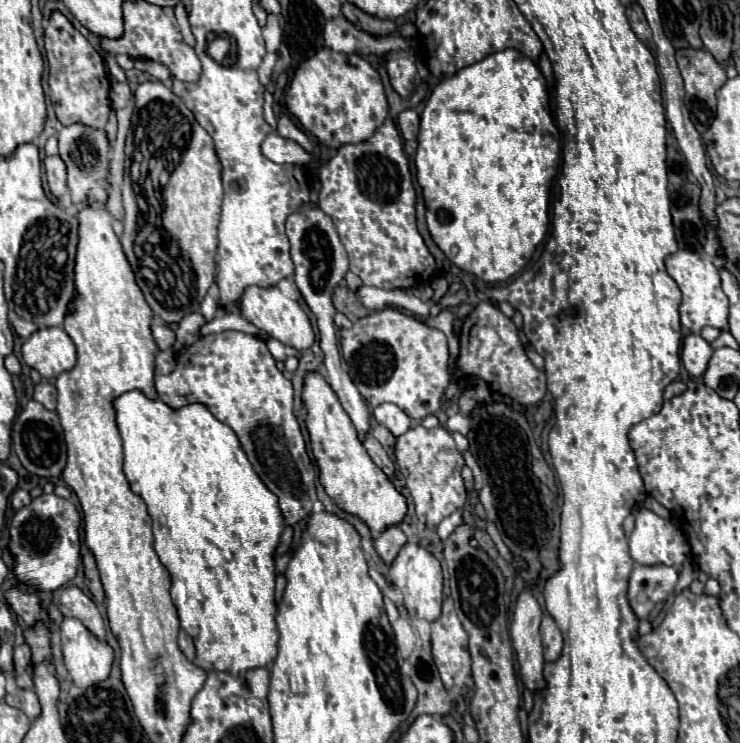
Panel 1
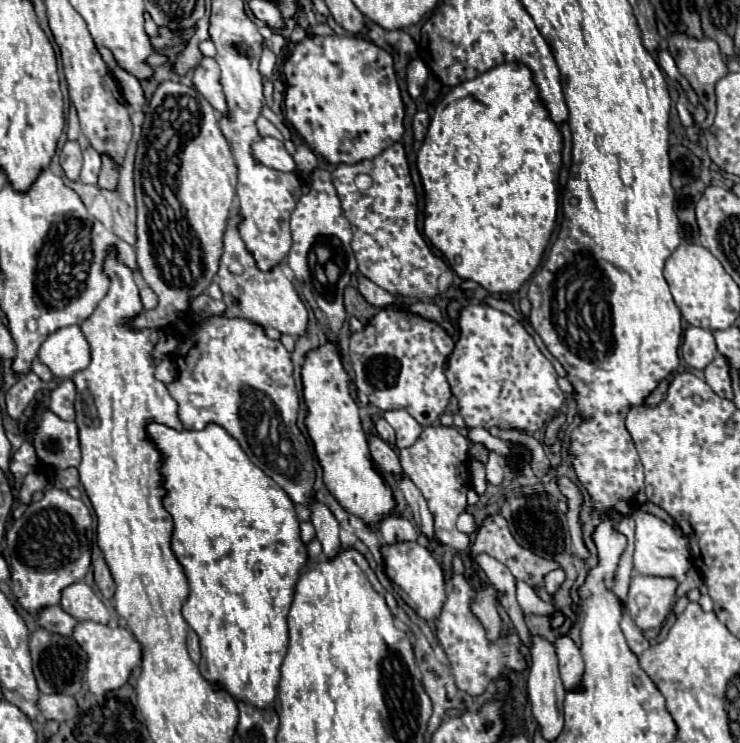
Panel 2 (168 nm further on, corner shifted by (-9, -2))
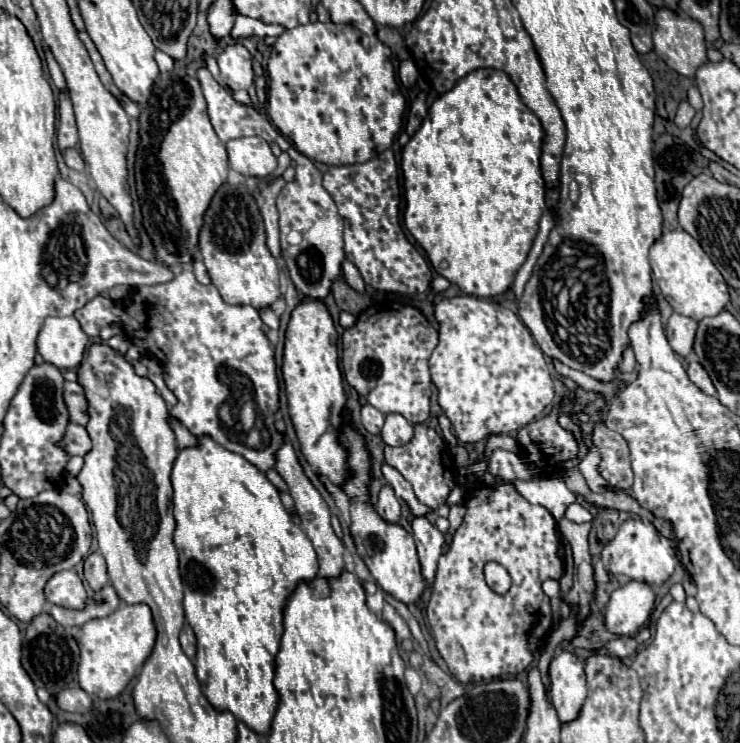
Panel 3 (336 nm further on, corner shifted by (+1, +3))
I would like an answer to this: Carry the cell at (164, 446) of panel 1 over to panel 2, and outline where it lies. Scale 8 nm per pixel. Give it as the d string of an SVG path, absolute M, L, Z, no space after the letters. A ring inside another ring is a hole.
M150 422L146 426L146 438L158 448L160 456L162 456L162 464L160 464L160 488L164 490L164 508L166 512L172 516L174 522L174 532L172 532L172 552L176 556L176 560L182 564L184 574L188 578L190 584L190 594L182 606L182 616L188 622L188 626L200 636L200 648L202 648L202 660L200 660L200 672L206 680L210 682L220 682L234 698L244 700L252 706L258 708L268 708L274 704L276 700L276 688L278 688L278 680L280 680L280 666L282 660L286 656L286 642L288 642L288 626L286 626L286 616L294 598L294 586L298 580L298 572L300 568L306 564L308 552L306 546L300 540L300 530L298 530L298 518L294 512L294 502L286 496L286 492L282 492L282 488L278 488L278 484L274 484L274 480L270 480L256 464L252 464L252 460L246 456L246 452L242 452L238 440L234 440L222 426L210 422L204 430L176 430L170 428L166 424L158 424L158 422Z

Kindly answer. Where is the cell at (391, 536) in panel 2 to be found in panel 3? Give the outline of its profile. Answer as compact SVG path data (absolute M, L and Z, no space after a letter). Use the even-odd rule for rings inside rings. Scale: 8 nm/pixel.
M384 485L380 489L380 495L378 495L378 503L376 503L376 511L382 519L390 521L390 523L398 523L400 519L400 503L392 491L390 485Z

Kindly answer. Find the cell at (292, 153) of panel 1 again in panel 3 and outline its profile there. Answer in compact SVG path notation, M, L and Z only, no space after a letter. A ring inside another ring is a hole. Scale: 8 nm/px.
M240 137L226 143L230 169L244 177L264 179L276 169L276 157L270 145L260 137Z

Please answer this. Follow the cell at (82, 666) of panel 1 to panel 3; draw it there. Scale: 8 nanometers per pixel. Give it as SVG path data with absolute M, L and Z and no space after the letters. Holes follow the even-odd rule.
M122 603L108 617L92 619L82 627L72 627L70 635L76 639L80 647L80 665L78 665L80 687L86 693L96 695L100 699L116 699L152 653L156 641L156 627L152 611L146 603L136 605Z

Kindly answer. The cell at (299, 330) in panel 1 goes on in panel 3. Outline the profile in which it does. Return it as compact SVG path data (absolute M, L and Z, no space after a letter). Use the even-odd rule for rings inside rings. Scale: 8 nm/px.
M224 183L212 197L204 213L204 225L198 235L198 251L208 275L222 299L232 305L252 305L256 309L272 305L282 297L278 289L278 265L266 247L264 221L258 203L246 183Z

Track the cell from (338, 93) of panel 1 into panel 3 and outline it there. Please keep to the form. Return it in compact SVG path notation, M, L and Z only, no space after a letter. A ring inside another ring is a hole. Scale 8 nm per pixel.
M316 21L288 29L276 39L268 59L266 115L312 161L364 163L386 151L402 127L406 101L392 69L388 45L352 25Z

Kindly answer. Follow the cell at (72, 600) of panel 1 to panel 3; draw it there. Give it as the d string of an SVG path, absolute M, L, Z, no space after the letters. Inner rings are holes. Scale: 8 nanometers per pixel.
M58 571L44 587L46 599L68 609L82 609L86 605L86 589L76 571Z

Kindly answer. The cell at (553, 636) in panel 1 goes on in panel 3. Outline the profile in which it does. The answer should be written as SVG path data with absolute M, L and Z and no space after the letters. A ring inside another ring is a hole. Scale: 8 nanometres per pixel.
M568 651L556 655L550 665L550 681L550 701L558 713L558 721L570 723L580 713L588 693L584 663Z

